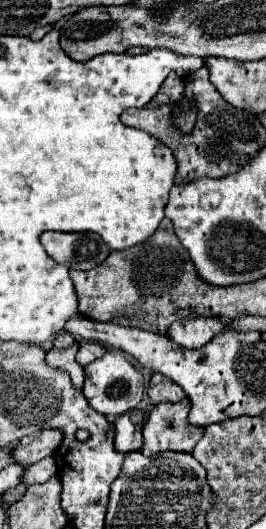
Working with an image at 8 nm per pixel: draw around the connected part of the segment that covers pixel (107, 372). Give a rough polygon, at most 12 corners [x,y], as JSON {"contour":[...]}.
{"contour":[[120,351],[84,367],[84,395],[102,415],[134,411],[144,377]]}

